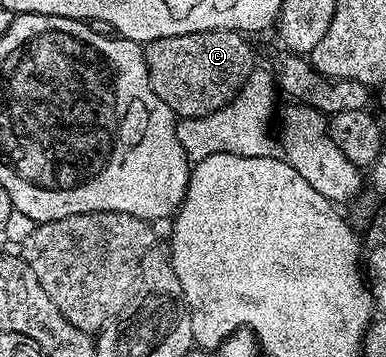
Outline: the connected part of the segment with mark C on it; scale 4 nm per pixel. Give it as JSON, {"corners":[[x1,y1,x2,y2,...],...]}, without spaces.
{"corners":[[208,30,156,38,145,45,148,82,178,118,200,118,220,110,254,72,254,52,245,35,228,30]]}

